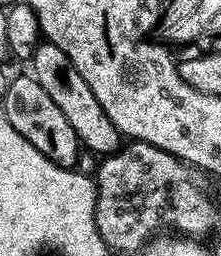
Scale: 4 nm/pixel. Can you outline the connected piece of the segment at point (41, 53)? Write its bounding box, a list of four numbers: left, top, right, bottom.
[29,40,120,156]

